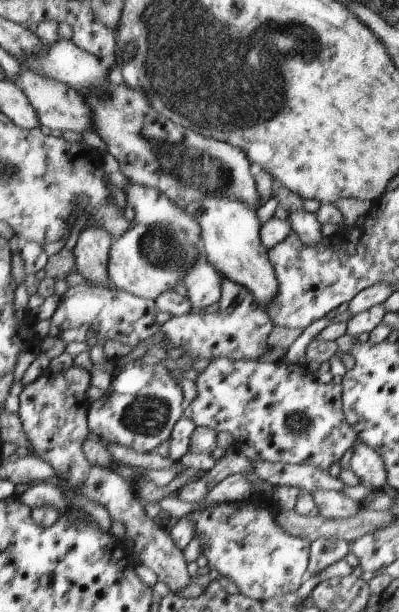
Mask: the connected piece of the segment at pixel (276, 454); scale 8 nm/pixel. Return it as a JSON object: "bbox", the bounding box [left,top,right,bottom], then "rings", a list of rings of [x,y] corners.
{"bbox":[182,356,356,471],"rings":[[[220,356],[196,375],[194,383],[197,396],[183,410],[182,417],[190,419],[195,427],[211,428],[215,433],[228,432],[233,441],[240,444],[240,453],[251,462],[309,464],[327,471],[356,439],[342,414],[340,384],[318,384],[315,373],[308,371],[305,365],[286,363],[285,360],[276,363],[230,360]]]}

